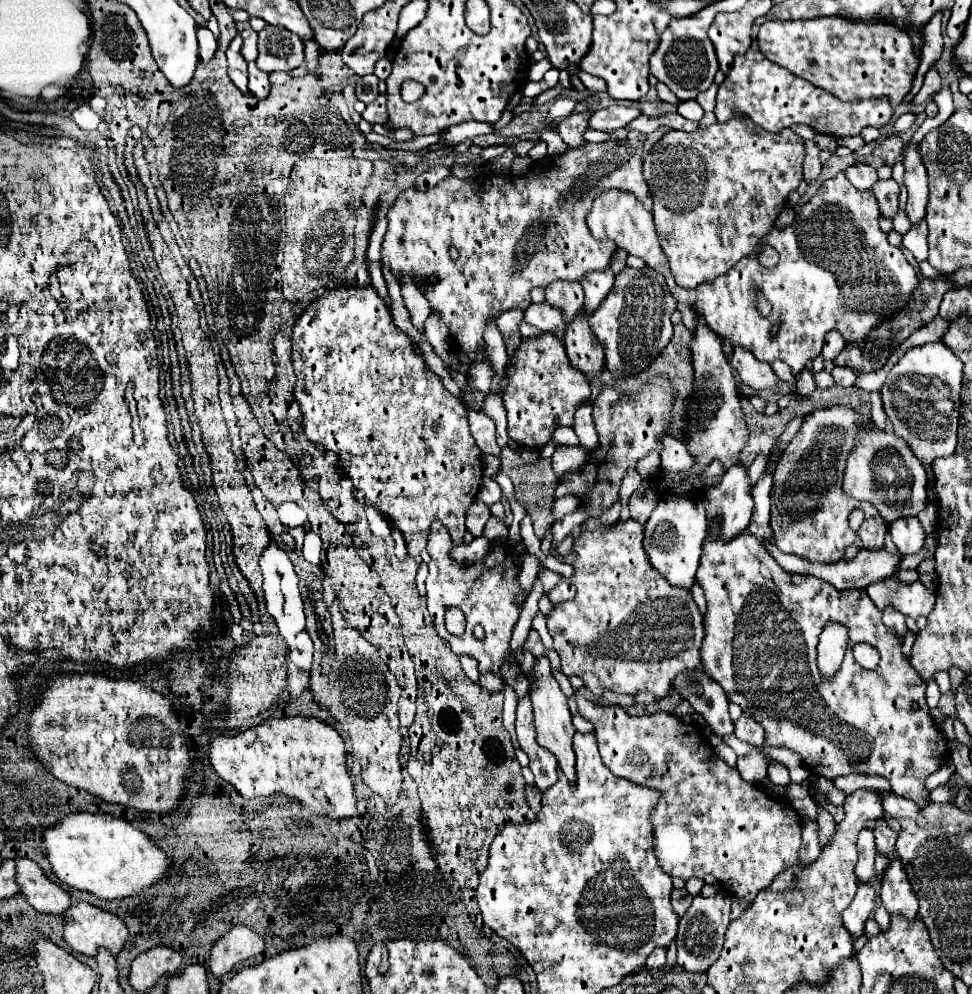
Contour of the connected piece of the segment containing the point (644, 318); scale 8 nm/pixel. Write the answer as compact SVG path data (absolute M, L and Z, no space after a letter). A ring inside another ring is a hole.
M625 266L617 276L613 290L605 302L591 314L589 326L605 350L605 366L619 374L641 372L667 346L673 336L671 314L677 310L677 300L665 284L665 276L657 270Z

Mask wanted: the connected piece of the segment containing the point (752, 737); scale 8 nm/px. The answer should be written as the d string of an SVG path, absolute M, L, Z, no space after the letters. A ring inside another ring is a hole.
M743 714L737 720L737 724L735 724L735 736L739 740L743 740L743 742L753 744L753 746L761 746L765 742L765 730L763 730L763 726L757 720L749 718L749 714Z

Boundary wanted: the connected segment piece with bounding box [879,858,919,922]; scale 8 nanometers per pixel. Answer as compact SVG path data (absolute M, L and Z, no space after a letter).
M895 858L887 866L881 886L883 888L881 888L879 896L881 896L881 902L887 908L887 912L901 914L903 918L909 918L909 922L913 922L913 918L917 918L919 902L911 890L911 884L907 880L907 874L903 872L899 858Z

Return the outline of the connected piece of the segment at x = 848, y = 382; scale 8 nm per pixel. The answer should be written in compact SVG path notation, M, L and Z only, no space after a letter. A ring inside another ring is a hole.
M835 366L831 376L835 378L835 384L839 386L855 386L855 380L857 380L857 372L855 370L849 370L849 368L841 368L841 366Z

